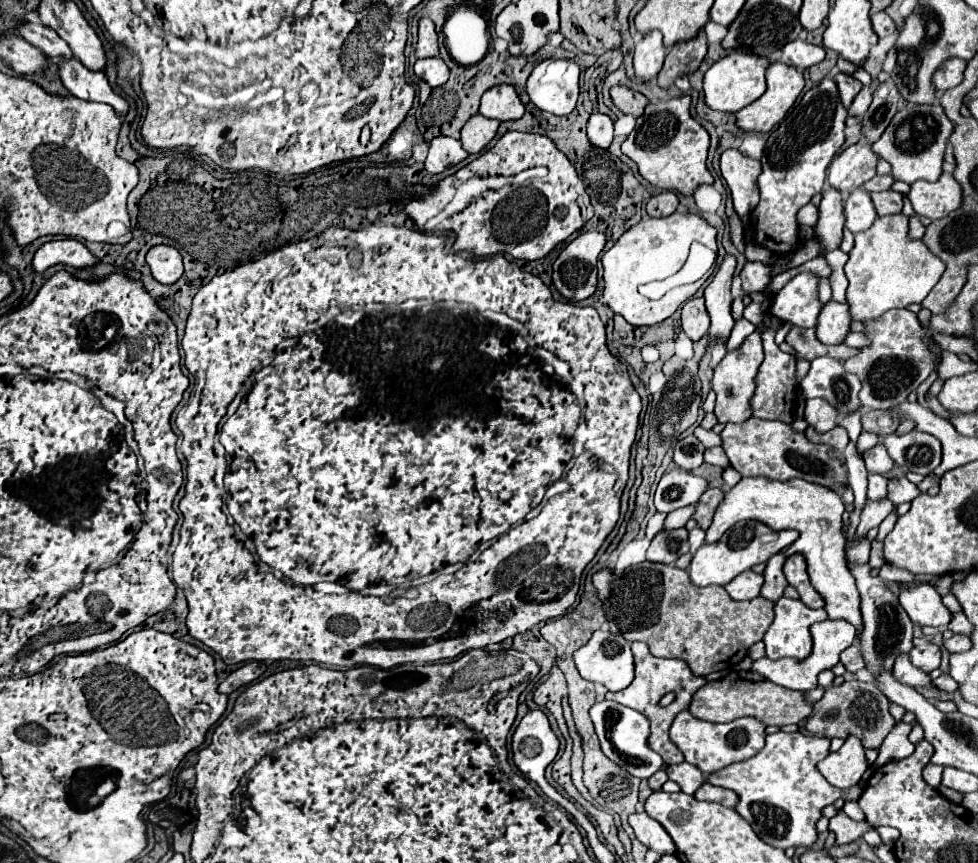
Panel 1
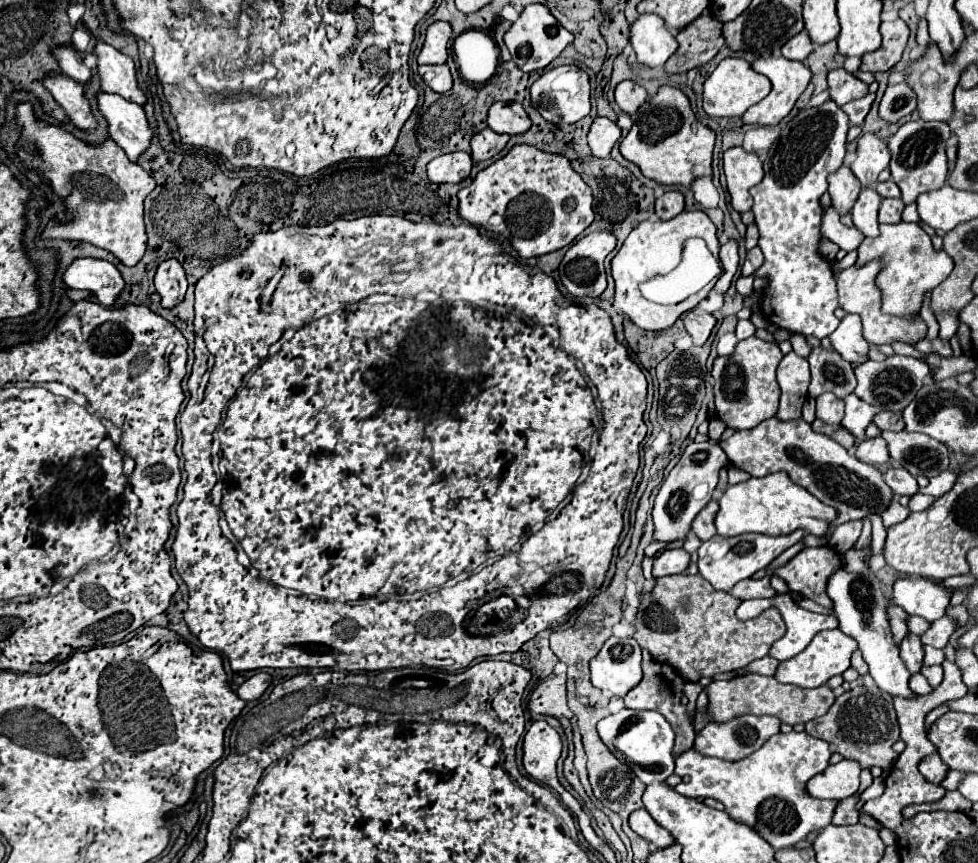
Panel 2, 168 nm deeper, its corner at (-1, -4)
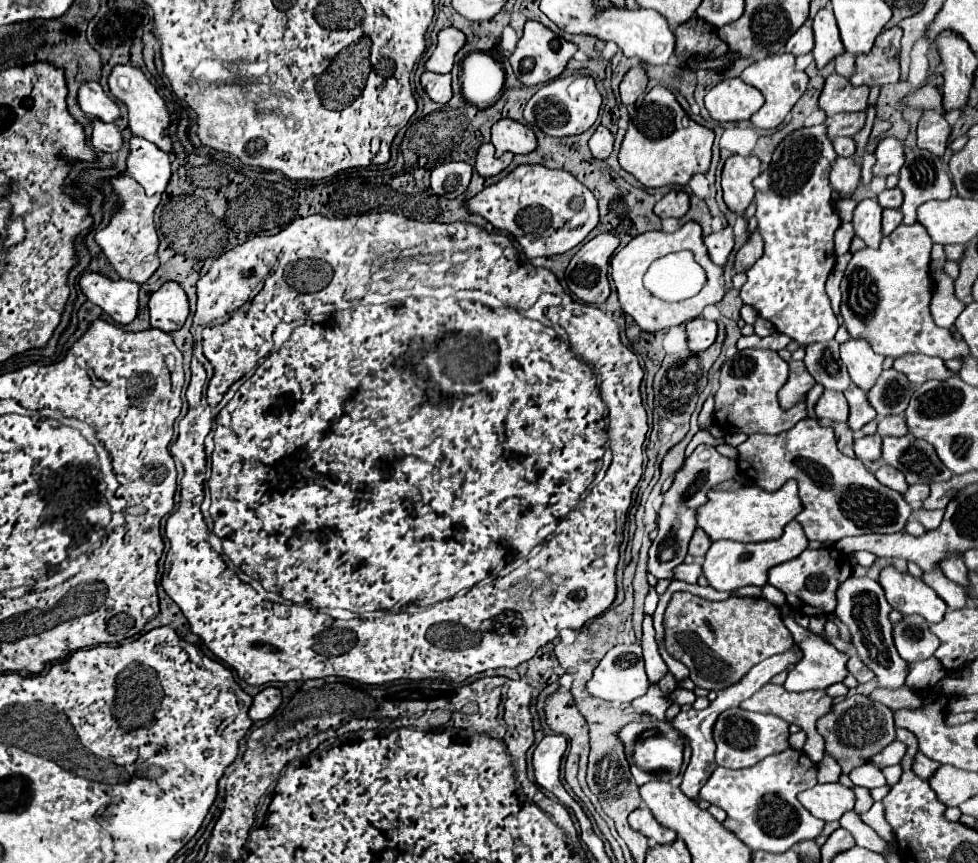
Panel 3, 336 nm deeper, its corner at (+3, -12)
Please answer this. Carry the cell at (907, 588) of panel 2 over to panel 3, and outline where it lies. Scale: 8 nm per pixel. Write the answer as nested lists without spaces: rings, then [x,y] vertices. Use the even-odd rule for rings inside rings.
[[[892,566],[880,572],[880,584],[890,606],[904,616],[918,614],[928,624],[934,624],[940,622],[948,610],[946,602],[928,584],[908,574],[900,574]]]

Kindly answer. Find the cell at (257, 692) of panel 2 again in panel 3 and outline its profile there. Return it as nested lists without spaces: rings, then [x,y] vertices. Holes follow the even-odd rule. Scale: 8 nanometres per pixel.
[[[268,686],[264,690],[260,690],[254,698],[252,698],[252,704],[250,704],[250,710],[248,710],[248,716],[252,720],[266,720],[270,718],[276,708],[280,706],[282,702],[282,694],[278,688],[274,686]]]

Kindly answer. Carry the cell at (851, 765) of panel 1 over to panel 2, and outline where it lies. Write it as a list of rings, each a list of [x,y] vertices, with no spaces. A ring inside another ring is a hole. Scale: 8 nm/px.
[[[842,760],[828,766],[806,782],[806,794],[818,800],[844,800],[858,792],[860,766],[852,760]]]

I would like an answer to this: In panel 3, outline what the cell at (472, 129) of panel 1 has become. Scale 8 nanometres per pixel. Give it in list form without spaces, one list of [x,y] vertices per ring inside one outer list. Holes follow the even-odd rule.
[[[482,144],[478,148],[478,156],[476,156],[476,170],[480,176],[494,176],[498,172],[502,172],[510,162],[512,162],[510,152],[504,152],[500,158],[494,156],[494,146],[492,144]]]

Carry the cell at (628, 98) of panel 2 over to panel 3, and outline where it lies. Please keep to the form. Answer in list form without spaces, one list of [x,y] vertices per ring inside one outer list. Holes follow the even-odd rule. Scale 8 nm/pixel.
[[[642,64],[634,66],[624,76],[624,80],[620,84],[620,100],[622,100],[622,104],[632,106],[640,98],[640,94],[646,90],[646,82],[648,82],[648,78],[646,78],[646,72],[644,72]]]

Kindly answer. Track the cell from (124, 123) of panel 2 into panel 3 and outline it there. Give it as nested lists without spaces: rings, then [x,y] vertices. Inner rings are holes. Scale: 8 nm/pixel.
[[[140,136],[130,138],[130,156],[126,158],[126,174],[132,176],[148,196],[164,192],[170,180],[170,156],[156,148],[156,144],[142,140]]]

